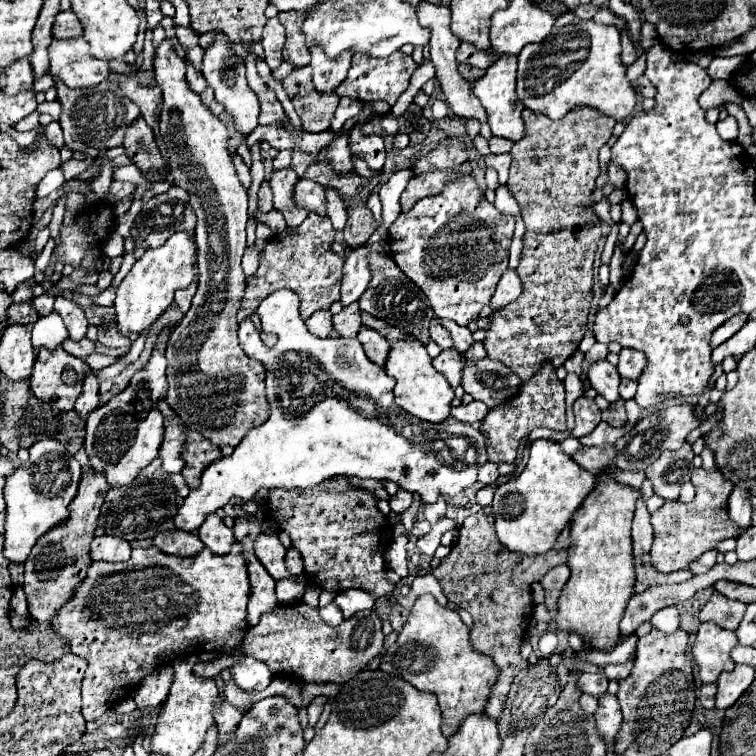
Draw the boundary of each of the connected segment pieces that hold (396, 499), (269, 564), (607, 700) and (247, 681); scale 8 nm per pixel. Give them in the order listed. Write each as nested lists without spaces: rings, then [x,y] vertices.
[[[399,490],[399,492],[389,500],[389,504],[391,504],[391,510],[393,510],[393,512],[401,514],[401,512],[405,512],[405,510],[411,506],[411,500],[413,500],[413,494],[411,494],[411,492]]]
[[[261,534],[255,540],[255,554],[257,554],[259,562],[267,568],[267,572],[273,576],[275,582],[291,576],[285,568],[287,548],[281,544],[277,534]]]
[[[605,692],[605,696],[599,696],[599,708],[595,712],[597,730],[605,742],[615,740],[615,734],[621,728],[621,708],[617,702],[617,696]]]
[[[247,656],[233,666],[233,680],[241,690],[247,690],[247,692],[265,690],[273,680],[273,672],[261,660]]]

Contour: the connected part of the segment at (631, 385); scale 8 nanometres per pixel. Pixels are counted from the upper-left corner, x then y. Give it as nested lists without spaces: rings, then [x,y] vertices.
[[[623,378],[621,384],[619,384],[619,394],[621,394],[621,398],[623,398],[623,400],[629,400],[629,398],[635,396],[635,392],[637,392],[637,382]]]

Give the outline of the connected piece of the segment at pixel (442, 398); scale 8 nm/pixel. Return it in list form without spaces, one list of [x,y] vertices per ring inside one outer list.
[[[399,340],[393,344],[385,372],[395,378],[395,404],[399,408],[405,408],[409,414],[439,424],[451,416],[451,402],[455,398],[451,384],[447,378],[443,378],[433,366],[431,366],[431,356],[425,350],[425,344],[421,340]]]

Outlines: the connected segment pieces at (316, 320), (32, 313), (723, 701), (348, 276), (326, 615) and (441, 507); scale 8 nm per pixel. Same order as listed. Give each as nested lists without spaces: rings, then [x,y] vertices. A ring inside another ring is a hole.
[[[317,310],[311,318],[305,320],[309,332],[313,332],[319,338],[327,338],[333,332],[333,324],[331,324],[331,312],[329,310]]]
[[[31,300],[17,302],[9,308],[9,322],[11,324],[15,324],[15,322],[19,322],[19,324],[29,324],[31,322],[33,324],[33,322],[37,322],[37,318],[39,318],[39,314],[31,306]]]
[[[735,666],[731,672],[723,672],[717,680],[717,708],[729,708],[737,702],[737,698],[749,688],[753,682],[753,668],[751,666]]]
[[[353,250],[343,266],[343,284],[341,284],[341,304],[349,306],[351,302],[357,302],[359,296],[369,288],[371,282],[371,270],[365,250]]]
[[[331,602],[331,604],[325,606],[325,608],[319,608],[319,612],[321,612],[321,618],[323,618],[327,624],[331,624],[331,626],[337,626],[339,622],[343,622],[343,614],[341,614],[341,610],[339,610],[339,606],[337,606],[335,602]]]
[[[439,500],[439,502],[435,502],[435,504],[425,504],[425,520],[427,520],[429,524],[435,524],[437,520],[445,518],[445,508],[447,508],[445,500]]]

